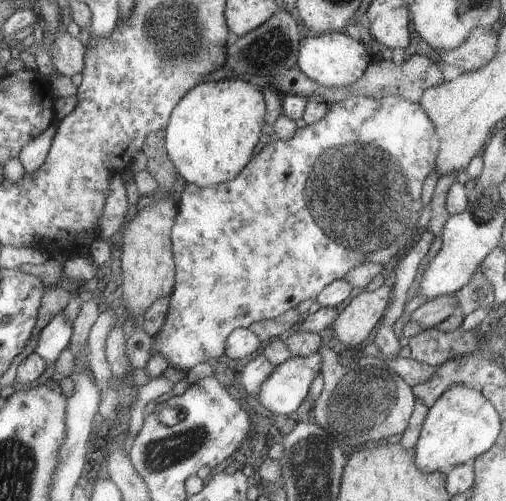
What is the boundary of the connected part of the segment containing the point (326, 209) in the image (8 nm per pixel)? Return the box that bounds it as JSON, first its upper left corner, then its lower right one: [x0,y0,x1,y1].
[152,96,440,370]

